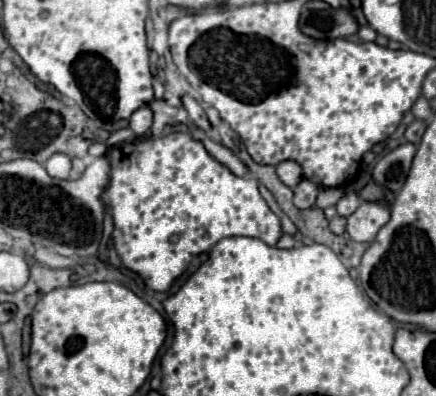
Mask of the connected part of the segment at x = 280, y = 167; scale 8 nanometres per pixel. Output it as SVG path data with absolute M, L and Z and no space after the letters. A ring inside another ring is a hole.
M285 160L285 162L277 164L277 176L283 184L287 184L289 188L295 188L301 182L303 172L301 172L301 166L295 160Z

